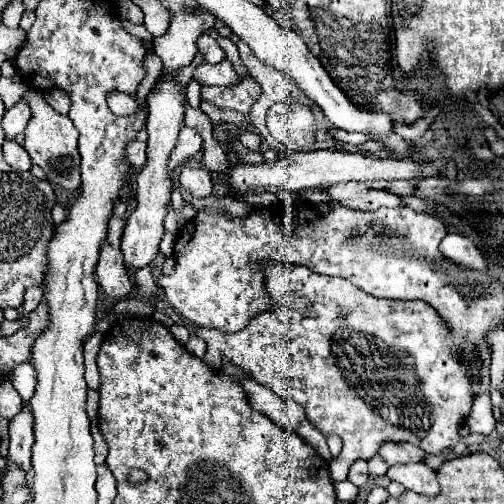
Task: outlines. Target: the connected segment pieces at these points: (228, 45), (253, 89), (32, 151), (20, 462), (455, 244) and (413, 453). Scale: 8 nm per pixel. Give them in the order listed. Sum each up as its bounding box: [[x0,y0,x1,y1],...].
[[205,28,251,78],[201,80,261,114],[21,90,81,190],[9,408,33,474],[441,234,487,270],[377,442,425,466]]

